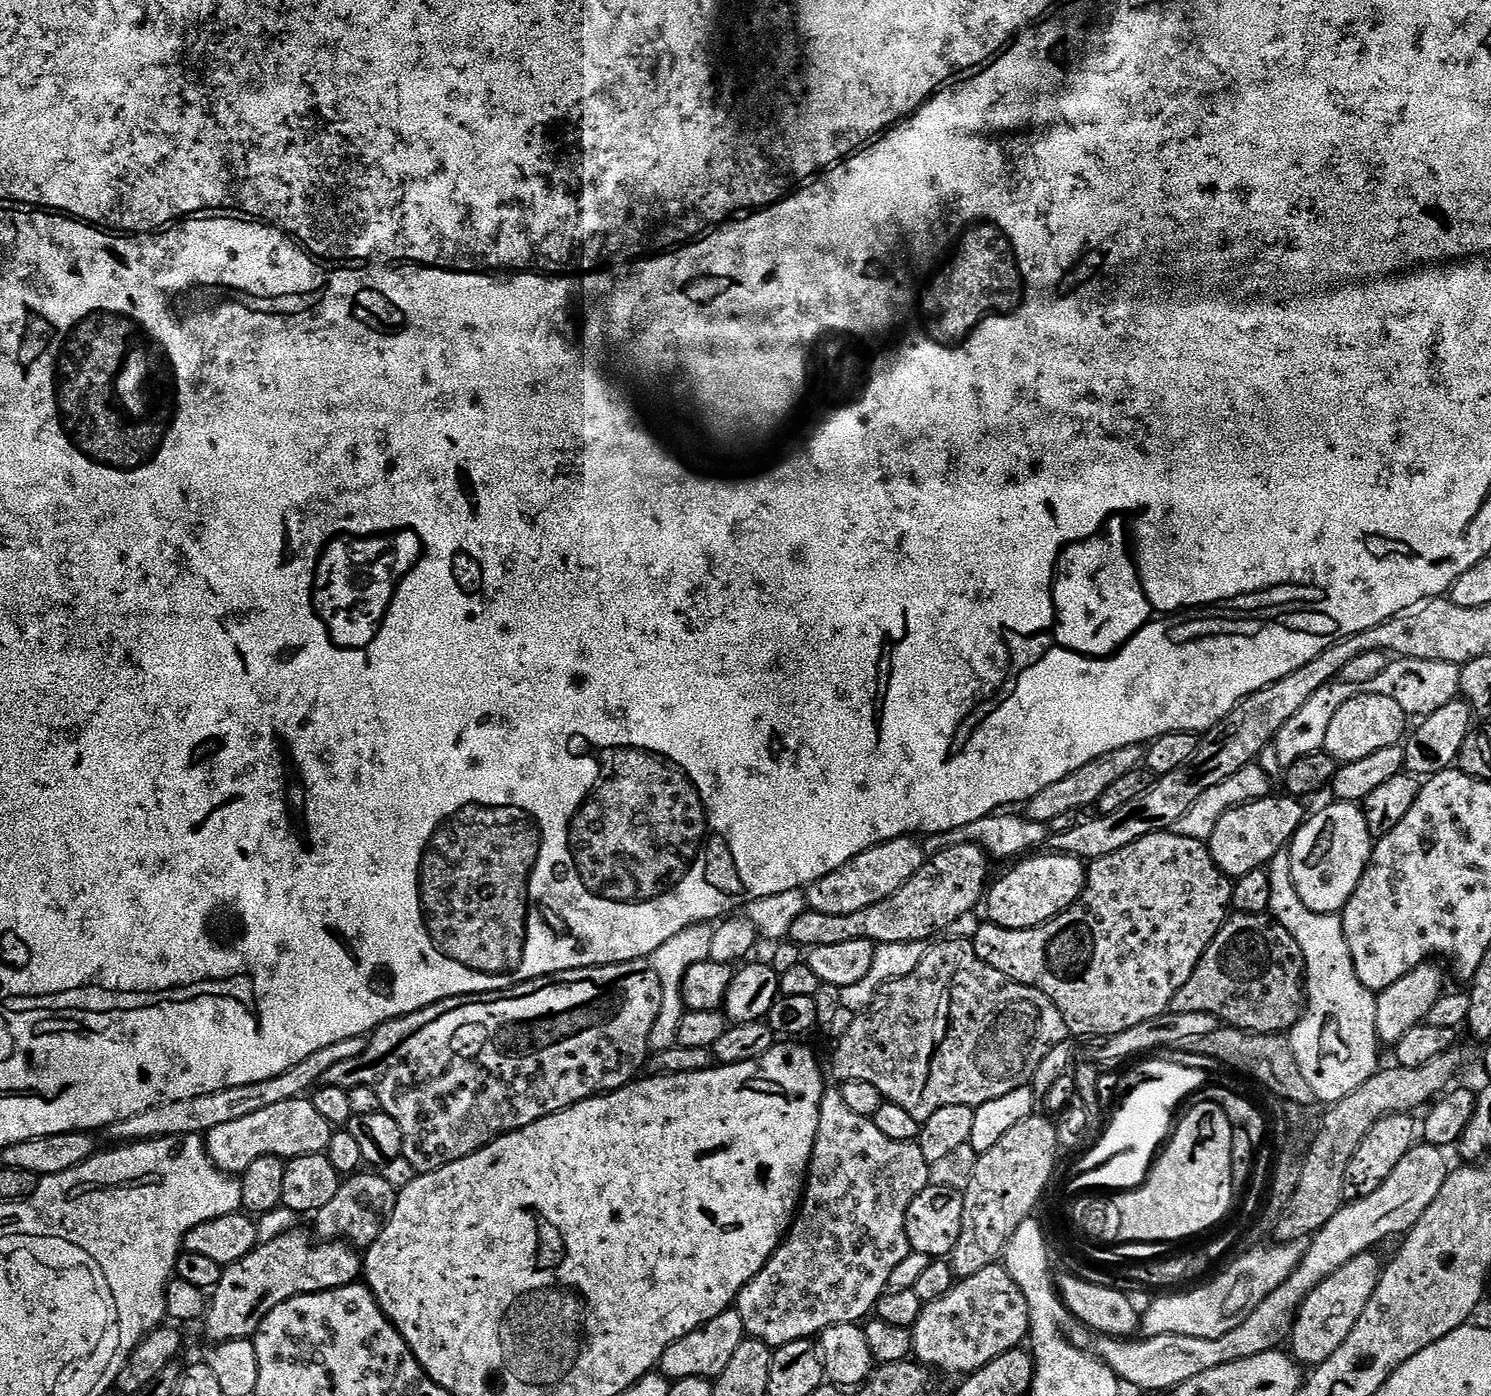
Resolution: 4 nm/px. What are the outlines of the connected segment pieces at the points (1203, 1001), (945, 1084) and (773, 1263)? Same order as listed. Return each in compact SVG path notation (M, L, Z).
M1233 915L1202 954L1190 982L1174 994L1171 1011L1182 1014L1214 1014L1225 1025L1247 1032L1284 1034L1293 1028L1306 1011L1306 973L1304 955L1290 930L1271 915Z
M977 959L971 961L970 966L958 970L958 974L950 981L950 986L948 1033L944 1035L932 1060L922 1109L925 1117L934 1114L936 1110L942 1110L944 1106L970 1106L978 1109L984 1103L993 1102L1011 1091L1029 1087L1037 1079L1047 1055L1070 1036L1058 1006L1047 994L1037 988L1014 982L1006 978L1006 974L998 974L998 970L994 970L994 966L986 962Z
M839 1090L825 1091L823 1104L820 1107L818 1134L812 1151L812 1163L808 1165L808 1174L800 1207L792 1221L792 1227L788 1229L788 1235L785 1236L784 1243L777 1248L763 1270L740 1292L740 1296L736 1299L734 1305L735 1311L739 1312L742 1318L745 1333L751 1339L753 1336L754 1339L761 1340L764 1343L761 1345L775 1350L786 1346L790 1342L812 1340L823 1334L827 1328L842 1326L843 1324L860 1324L864 1322L864 1319L867 1321L873 1315L876 1303L889 1291L890 1276L894 1274L894 1270L901 1265L902 1260L909 1254L910 1247L906 1230L907 1214L910 1210L910 1204L918 1198L918 1194L922 1194L924 1188L929 1187L928 1172L930 1172L930 1166L922 1154L919 1143L911 1140L900 1142L895 1141L894 1138L886 1138L886 1134L882 1134L882 1130L878 1130L873 1117L858 1114L855 1110L850 1110L850 1106L846 1106Z

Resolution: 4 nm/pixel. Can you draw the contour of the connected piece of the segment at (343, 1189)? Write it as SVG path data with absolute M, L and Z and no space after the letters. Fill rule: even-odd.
M361 1170L345 1179L338 1186L334 1199L322 1211L324 1218L323 1239L328 1242L347 1242L353 1246L371 1246L382 1234L385 1224L394 1214L397 1185L392 1185L384 1176L375 1176L375 1171Z

